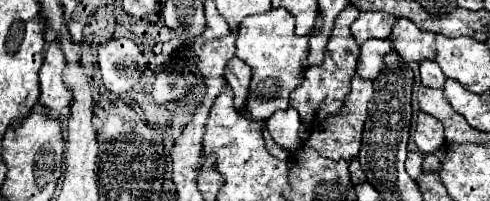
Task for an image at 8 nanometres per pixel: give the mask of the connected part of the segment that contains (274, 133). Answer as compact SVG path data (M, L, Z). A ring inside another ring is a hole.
M290 106L286 110L278 110L274 112L268 120L266 120L268 132L270 136L284 148L288 148L290 152L300 148L300 140L298 140L298 128L300 128L300 116L298 112Z

